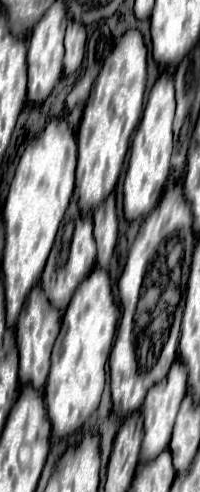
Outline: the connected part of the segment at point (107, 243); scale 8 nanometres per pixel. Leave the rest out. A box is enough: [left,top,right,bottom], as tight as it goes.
[93,194,117,268]

